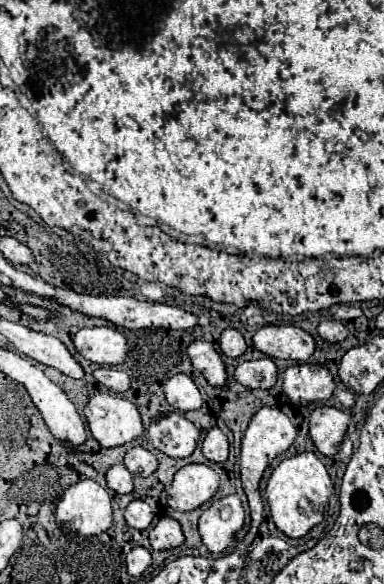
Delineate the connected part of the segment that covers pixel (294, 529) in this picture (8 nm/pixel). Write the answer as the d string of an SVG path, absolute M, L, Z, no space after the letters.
M300 453L290 459L284 459L270 475L266 483L266 501L270 505L272 519L276 527L292 539L304 537L312 527L316 527L322 521L320 507L328 503L328 497L332 495L334 487L330 481L330 475L324 467L324 463L312 453Z

